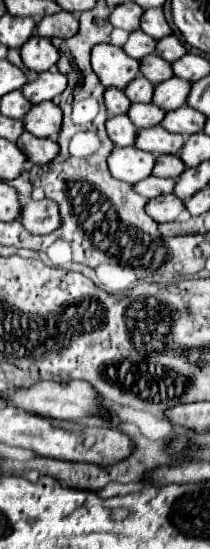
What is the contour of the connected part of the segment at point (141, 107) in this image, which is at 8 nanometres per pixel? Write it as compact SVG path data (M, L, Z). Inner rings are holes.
M132 104L132 108L128 110L128 116L142 130L142 128L158 126L164 120L166 112L162 108L158 108L156 104Z

